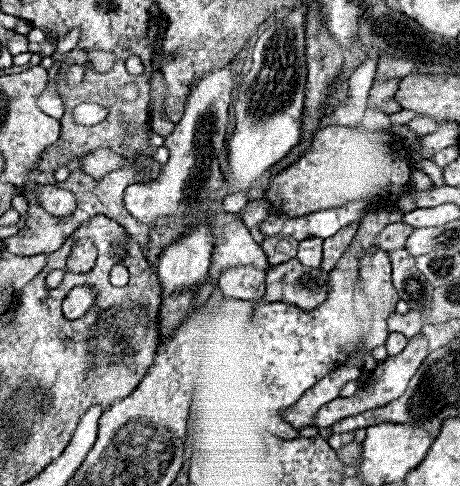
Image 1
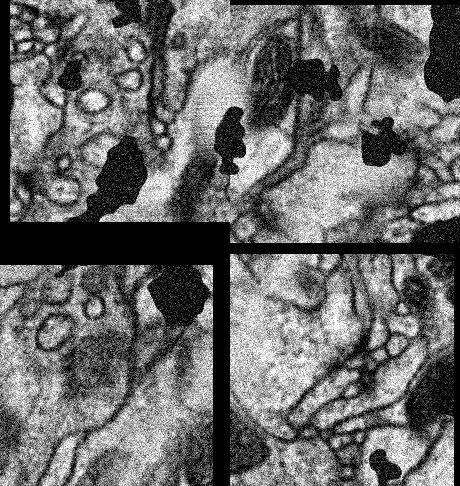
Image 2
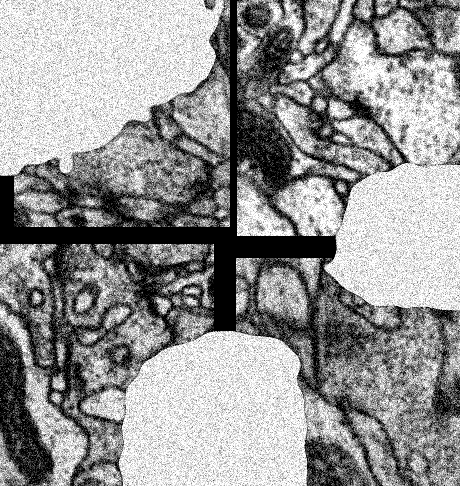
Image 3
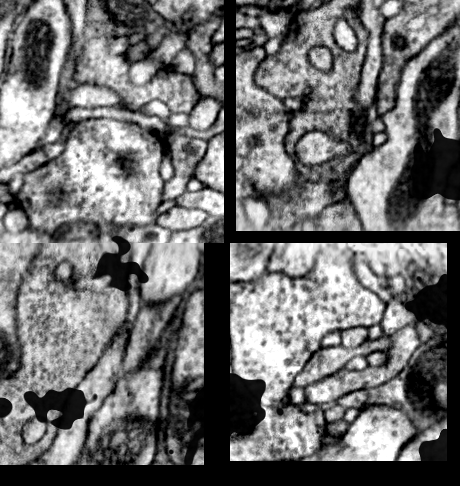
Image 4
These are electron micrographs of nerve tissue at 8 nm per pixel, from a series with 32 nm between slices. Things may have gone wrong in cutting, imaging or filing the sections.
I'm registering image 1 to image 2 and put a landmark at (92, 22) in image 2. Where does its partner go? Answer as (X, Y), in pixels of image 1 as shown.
(89, 34)

